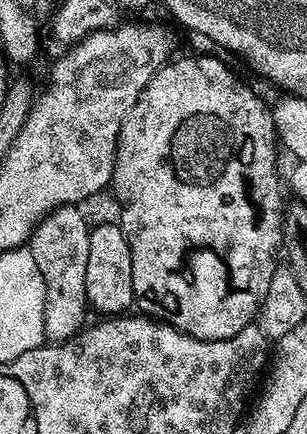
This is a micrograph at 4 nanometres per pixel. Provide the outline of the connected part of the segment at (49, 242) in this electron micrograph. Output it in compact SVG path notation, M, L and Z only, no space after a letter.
M77 206L57 207L39 223L30 237L28 249L36 261L36 269L44 277L46 308L44 333L51 344L61 345L73 339L87 322L86 274L88 273L88 237L91 224L81 215Z

